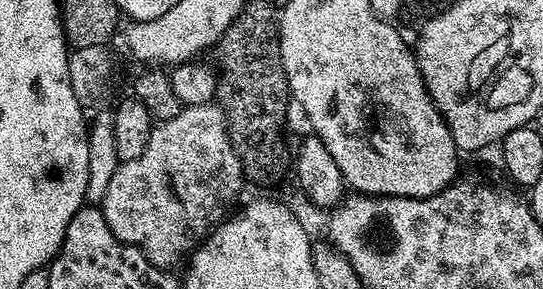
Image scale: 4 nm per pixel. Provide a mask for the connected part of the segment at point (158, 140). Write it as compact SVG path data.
M183 106L180 116L172 116L172 120L155 125L150 131L148 148L144 148L140 156L127 162L119 161L108 183L108 192L104 192L102 197L100 209L104 220L108 220L108 228L112 228L121 242L137 246L154 266L174 268L231 213L233 202L242 190L242 182L242 165L230 143L221 106Z

